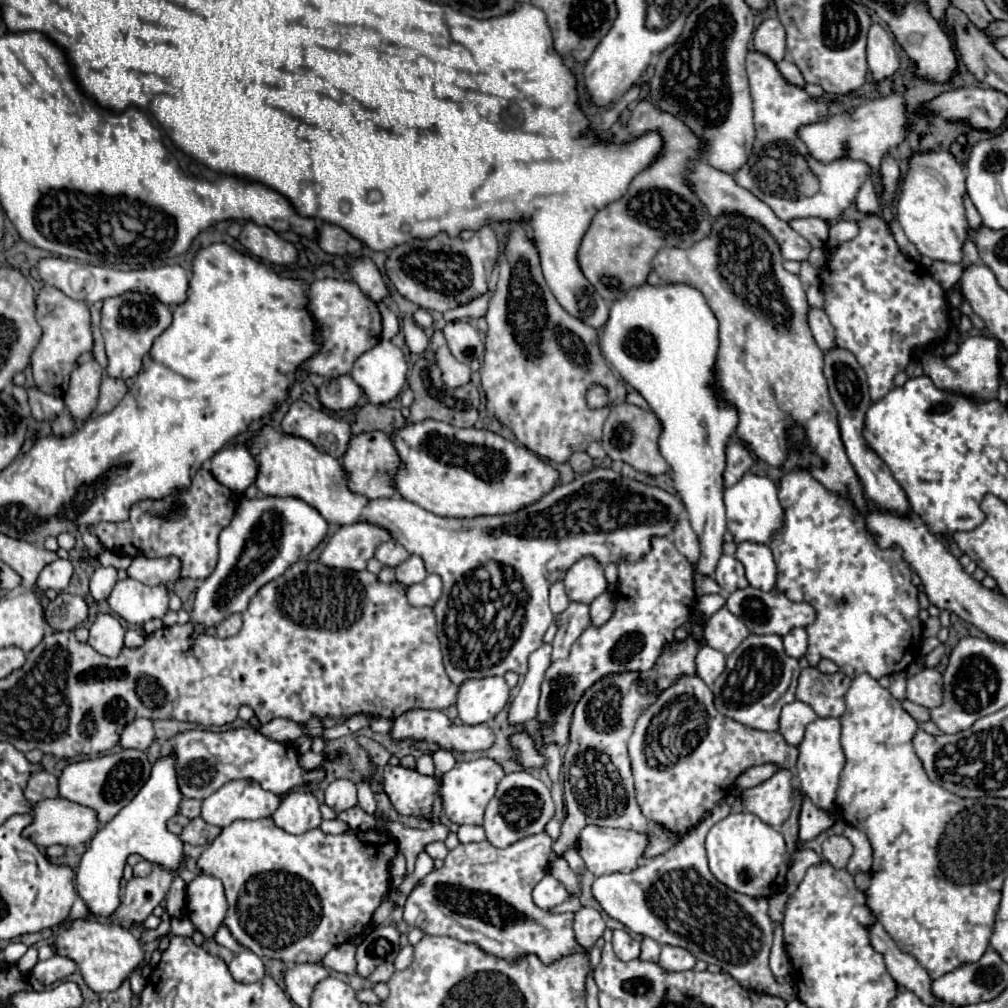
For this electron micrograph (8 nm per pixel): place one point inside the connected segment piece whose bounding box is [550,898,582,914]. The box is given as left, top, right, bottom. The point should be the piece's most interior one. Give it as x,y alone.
572,904

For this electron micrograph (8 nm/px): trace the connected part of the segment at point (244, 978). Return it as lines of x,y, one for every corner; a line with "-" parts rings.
244,950
234,956
234,960
228,964
230,974
236,982
242,984
252,984
264,978
264,962
250,950

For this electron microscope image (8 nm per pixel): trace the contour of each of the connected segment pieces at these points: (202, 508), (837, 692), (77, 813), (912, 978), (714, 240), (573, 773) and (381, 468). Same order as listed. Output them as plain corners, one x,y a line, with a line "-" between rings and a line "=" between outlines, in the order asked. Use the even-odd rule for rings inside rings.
200,468
186,492
178,492
178,496
168,496
166,500
141,501
132,507
128,520
102,522
88,530
90,534
98,536
98,542
106,550
122,552
126,556
146,554
148,558
176,556
182,562
182,578
204,580
216,568
218,534
230,524
236,510
236,502
238,500
232,490
218,484
212,478
210,470
-
164,506
168,512
162,512
-
170,506
178,506
178,512
=
804,668
798,676
796,700
806,702
820,718
838,718
844,712
844,694
850,688
850,678
842,672
822,674
818,668
=
64,798
40,800
40,802
32,804
32,810
34,810
32,822
22,830
22,836
30,838
34,844
38,844
38,848
42,848
42,846
46,848
46,846
52,846
52,844
62,844
62,846
72,848
78,854
82,854
86,850
90,838
100,828
94,810
90,810
86,806
80,806
80,804
74,804
70,800
64,800
=
874,922
868,928
868,932
870,932
872,948
884,956
886,968
888,968
890,976
896,980
896,984
902,984
906,990
914,992
924,1004
934,1006
936,998
930,992
932,980
930,980
928,972
916,962
916,958
902,952
894,944
894,940
886,934
886,930
882,928
880,922
=
740,214
716,218
710,238
686,250
660,250
654,258
654,272
666,284
690,284
698,288
712,308
720,324
714,384
718,388
718,399
734,404
740,412
736,436
760,460
774,468
782,468
792,450
790,430
794,426
802,428
806,444
822,460
822,466
808,466
806,470
826,490
848,498
860,514
866,516
868,500
846,456
838,428
838,412
830,400
826,376
822,372
824,352
818,348
806,320
810,308
806,290
796,274
784,270
780,248
770,232
-
762,284
766,284
766,292
762,292
-
754,292
764,296
778,292
778,296
782,296
782,304
770,304
770,318
742,300
742,294
-
788,318
794,318
794,328
778,328
778,324
786,324
=
694,624
692,636
688,636
682,642
674,640
662,652
662,656
652,668
652,682
642,682
640,674
636,672
606,676
600,682
596,682
576,704
572,726
570,726
570,744
564,754
566,818
560,828
560,836
552,846
556,856
562,856
566,848
572,848
576,844
578,834
586,824
626,828
626,830
646,834
650,844
646,846
644,858
660,856
662,852
668,852
674,844
678,844
684,838
682,834
670,832
664,826
644,818
644,814
640,812
640,806
636,802
634,778
630,770
626,744
640,712
648,708
658,698
658,694
666,690
682,672
696,674
694,658
702,646
704,646
702,624
=
364,432
352,438
346,454
340,458
342,466
350,474
350,488
366,498
390,498
396,494
394,476
400,468
400,458
394,448
394,442
384,432

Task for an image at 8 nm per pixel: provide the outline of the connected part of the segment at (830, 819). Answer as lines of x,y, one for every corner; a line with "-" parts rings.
804,798
804,804
802,804
802,812
800,812
800,844
816,838
822,830
830,828
834,824
836,816
816,808
808,798

